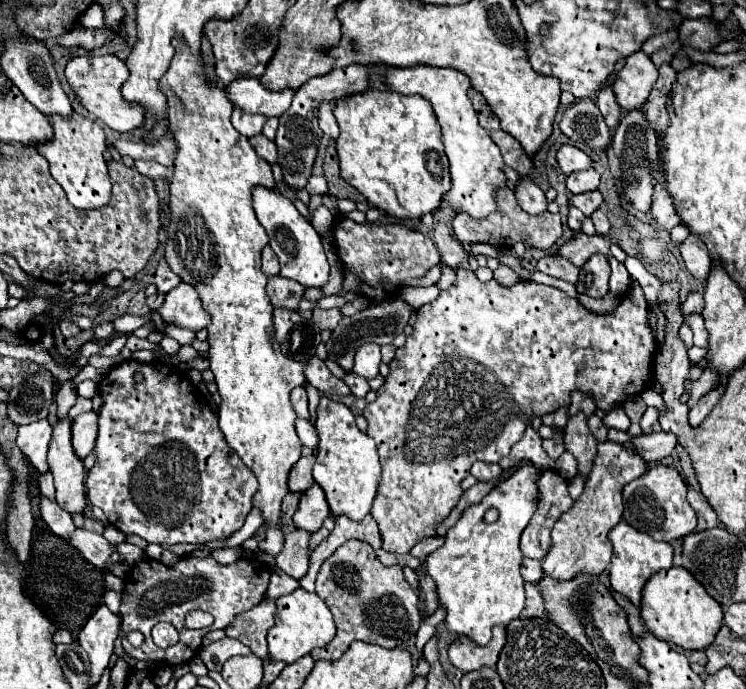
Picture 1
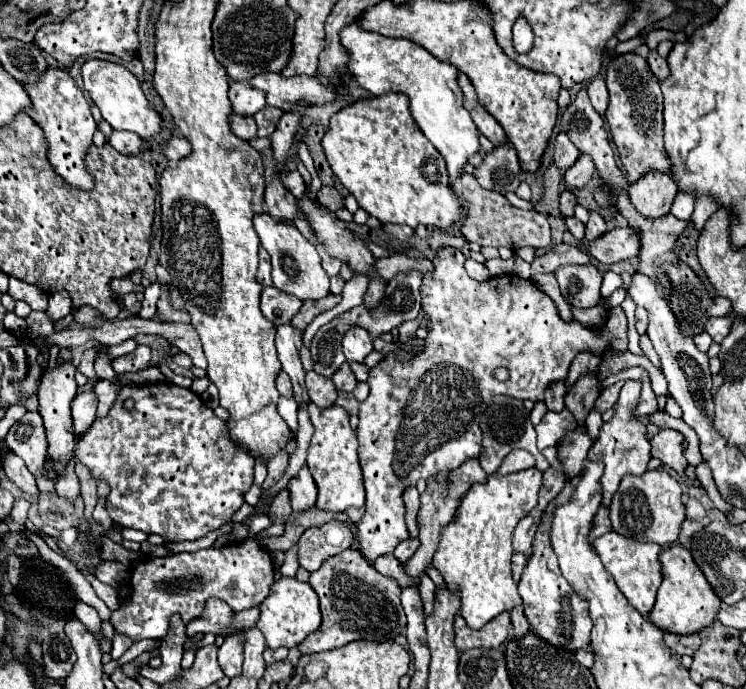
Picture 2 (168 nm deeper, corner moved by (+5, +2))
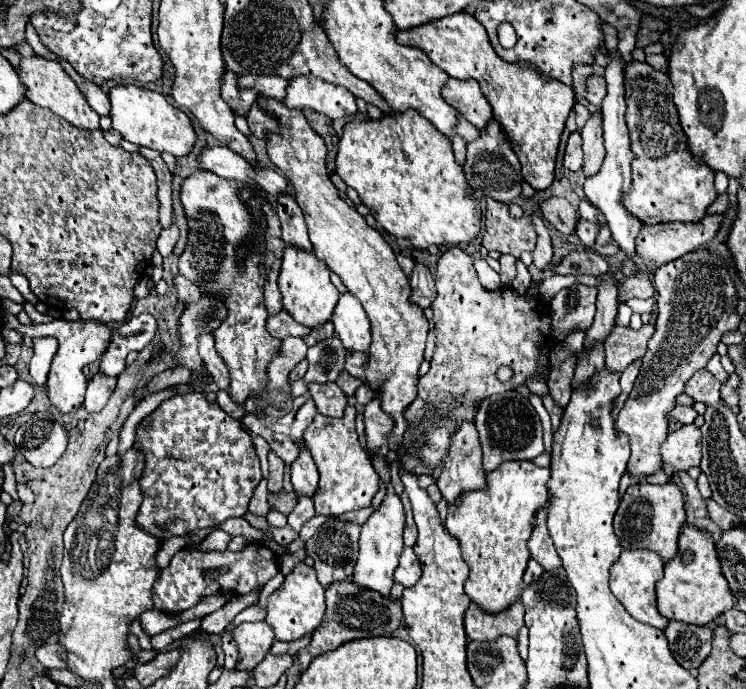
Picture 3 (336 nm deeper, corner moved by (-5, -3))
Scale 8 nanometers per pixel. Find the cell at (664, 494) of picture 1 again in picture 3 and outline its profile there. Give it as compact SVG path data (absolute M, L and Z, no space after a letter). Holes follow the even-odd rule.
M638 482L634 486L628 486L620 508L614 516L614 530L622 544L622 548L646 548L654 550L662 556L664 562L668 562L678 552L678 538L680 530L686 524L686 510L684 510L684 494L682 490L666 482L662 486L654 486L648 482Z

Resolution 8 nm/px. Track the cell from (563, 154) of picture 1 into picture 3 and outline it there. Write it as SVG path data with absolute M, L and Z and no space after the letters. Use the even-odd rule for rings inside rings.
M572 132L568 138L568 146L566 146L566 154L564 154L564 168L566 170L580 170L582 168L582 138L578 132Z

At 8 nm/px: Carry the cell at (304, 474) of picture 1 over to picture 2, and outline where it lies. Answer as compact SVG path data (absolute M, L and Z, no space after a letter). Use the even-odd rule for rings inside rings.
M282 449L282 451L278 451L274 457L268 459L268 475L266 475L264 483L262 483L264 489L270 489L270 487L282 477L282 473L284 473L284 469L286 469L286 465L288 465L288 457L290 457L290 455Z

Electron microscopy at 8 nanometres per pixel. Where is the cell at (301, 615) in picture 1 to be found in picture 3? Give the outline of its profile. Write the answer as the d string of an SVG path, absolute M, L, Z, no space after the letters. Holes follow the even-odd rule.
M298 564L292 574L288 574L282 582L282 586L268 598L266 606L266 622L272 626L276 640L280 642L292 642L306 634L314 634L316 626L320 626L326 612L324 604L324 586L316 580L314 568L308 568L306 564Z

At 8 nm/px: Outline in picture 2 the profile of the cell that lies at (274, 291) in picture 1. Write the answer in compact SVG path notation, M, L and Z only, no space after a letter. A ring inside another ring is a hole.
M274 287L262 289L260 309L262 309L264 317L270 319L276 327L290 323L300 307L302 307L302 301L298 301L296 297L288 297L286 293L278 293L278 289L274 289Z

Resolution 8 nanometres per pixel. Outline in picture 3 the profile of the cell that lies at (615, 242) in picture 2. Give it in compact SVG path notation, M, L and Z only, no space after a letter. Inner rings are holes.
M714 214L714 216L704 216L700 222L692 222L692 224L684 224L684 222L668 222L668 224L656 224L656 226L644 224L638 234L638 256L646 264L650 264L650 262L654 266L668 264L668 262L708 244L714 238L714 234L718 232L720 222L722 222L722 216Z

